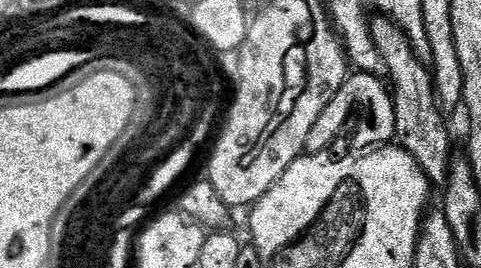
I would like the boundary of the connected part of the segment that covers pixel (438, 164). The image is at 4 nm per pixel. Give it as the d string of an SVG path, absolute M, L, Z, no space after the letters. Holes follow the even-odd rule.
M376 17L370 23L370 43L380 54L384 67L388 70L387 78L391 83L394 121L396 122L395 142L410 153L414 161L426 173L429 184L444 185L448 182L450 165L454 158L452 152L452 135L448 132L445 112L440 109L436 96L436 84L432 81L429 64L419 59L408 34L400 28L399 22L392 17ZM396 86L396 87L395 87Z

